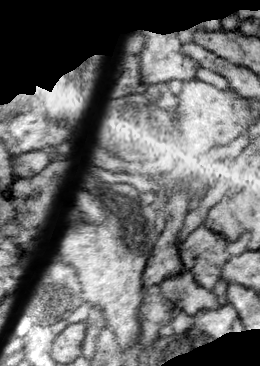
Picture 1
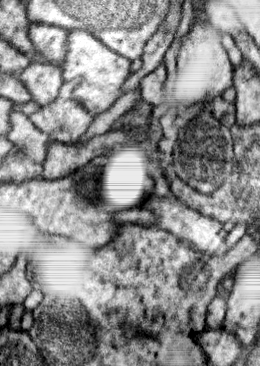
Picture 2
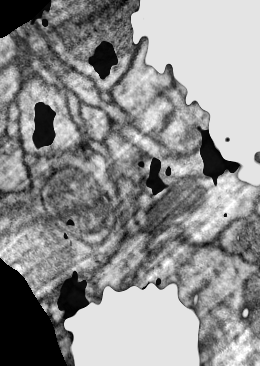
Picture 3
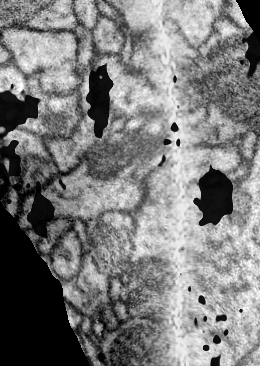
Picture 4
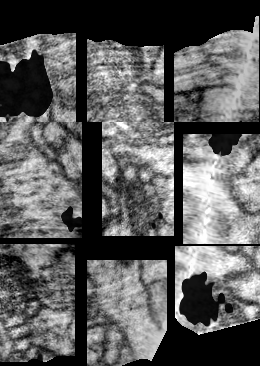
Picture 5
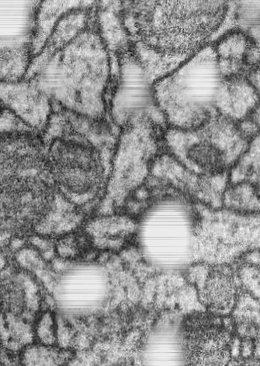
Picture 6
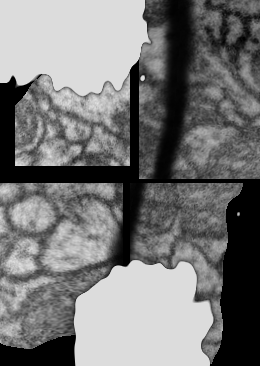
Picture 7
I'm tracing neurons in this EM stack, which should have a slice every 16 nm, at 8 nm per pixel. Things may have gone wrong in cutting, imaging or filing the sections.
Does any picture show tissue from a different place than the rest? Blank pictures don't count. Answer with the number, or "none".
none

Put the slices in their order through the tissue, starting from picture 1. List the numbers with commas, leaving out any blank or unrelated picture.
1, 2, 3, 4, 5, 6, 7

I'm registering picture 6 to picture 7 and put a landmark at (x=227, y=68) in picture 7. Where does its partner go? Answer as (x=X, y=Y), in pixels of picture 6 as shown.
(x=48, y=290)

